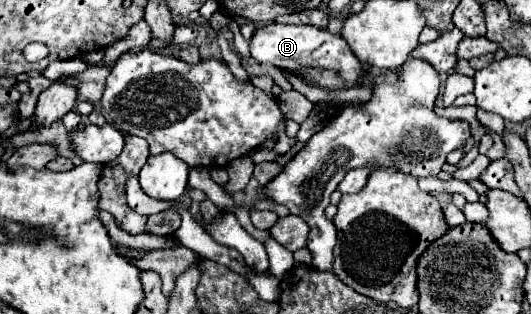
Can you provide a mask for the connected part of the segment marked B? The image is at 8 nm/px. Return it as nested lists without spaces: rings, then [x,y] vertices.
[[[268,24],[254,32],[250,40],[250,56],[258,62],[272,64],[276,68],[296,70],[300,66],[316,66],[336,70],[348,86],[354,86],[356,78],[362,74],[362,64],[354,58],[348,44],[330,34],[328,30],[320,30],[316,26],[288,26],[288,24]]]

